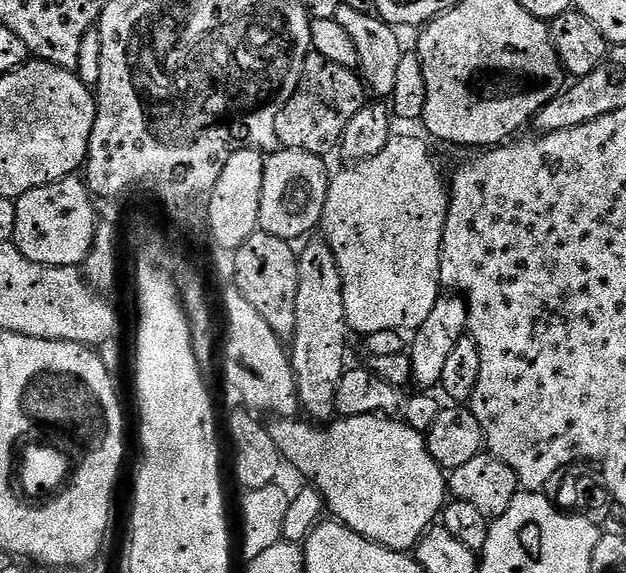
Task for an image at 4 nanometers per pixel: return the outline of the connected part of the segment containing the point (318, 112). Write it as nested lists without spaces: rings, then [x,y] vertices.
[[[312,51],[304,63],[304,71],[300,75],[300,83],[296,87],[292,99],[288,99],[288,103],[284,103],[280,115],[276,115],[276,139],[279,146],[283,149],[308,151],[312,155],[325,158],[326,153],[332,152],[333,149],[335,152],[341,146],[342,136],[348,123],[352,123],[352,119],[356,119],[356,115],[362,110],[363,105],[367,104],[367,101],[366,88],[362,86],[362,79],[355,70],[340,67],[340,63],[331,63],[329,59],[324,59],[324,55]]]

